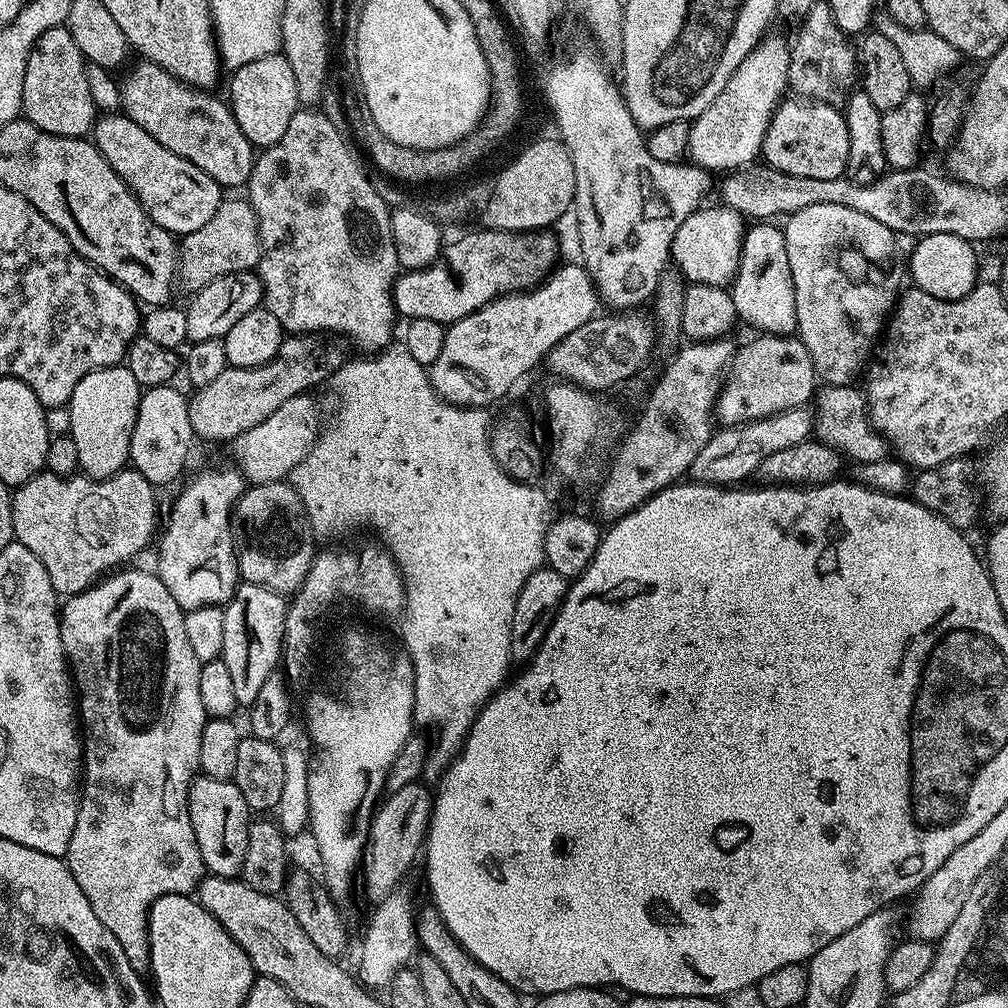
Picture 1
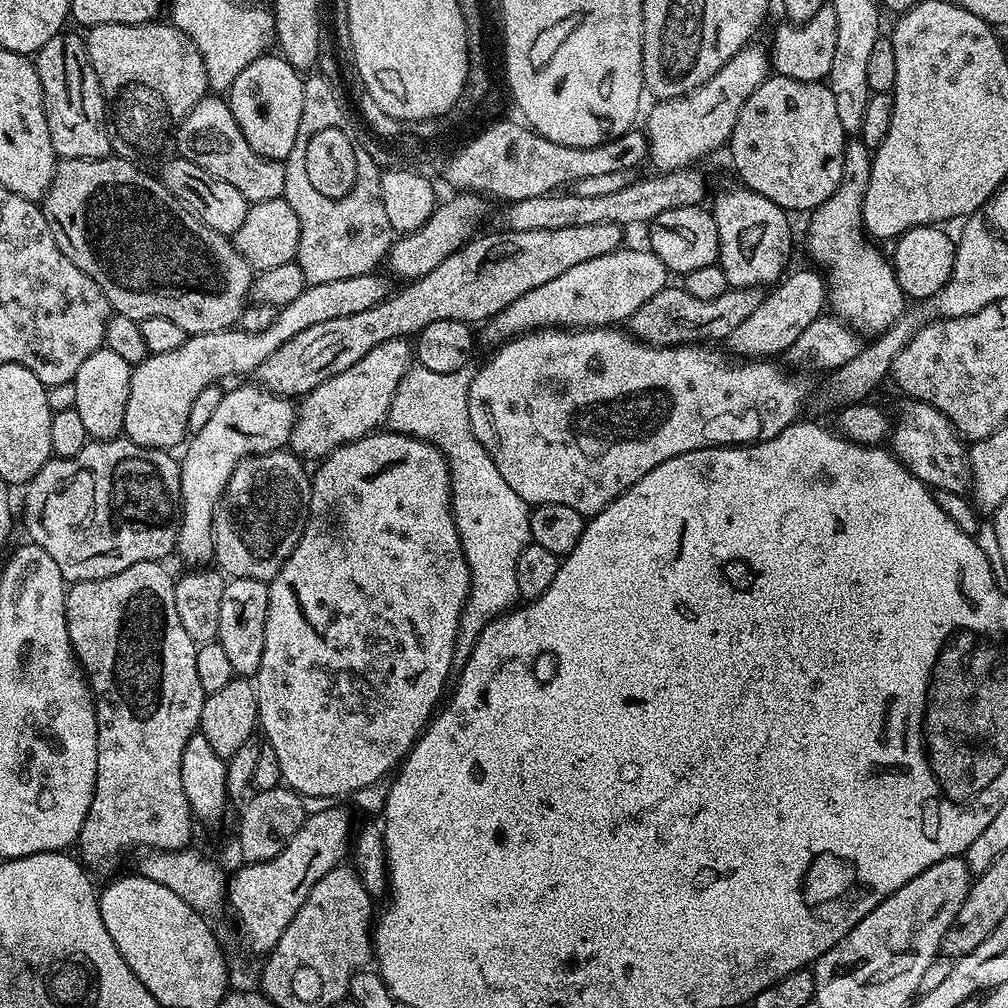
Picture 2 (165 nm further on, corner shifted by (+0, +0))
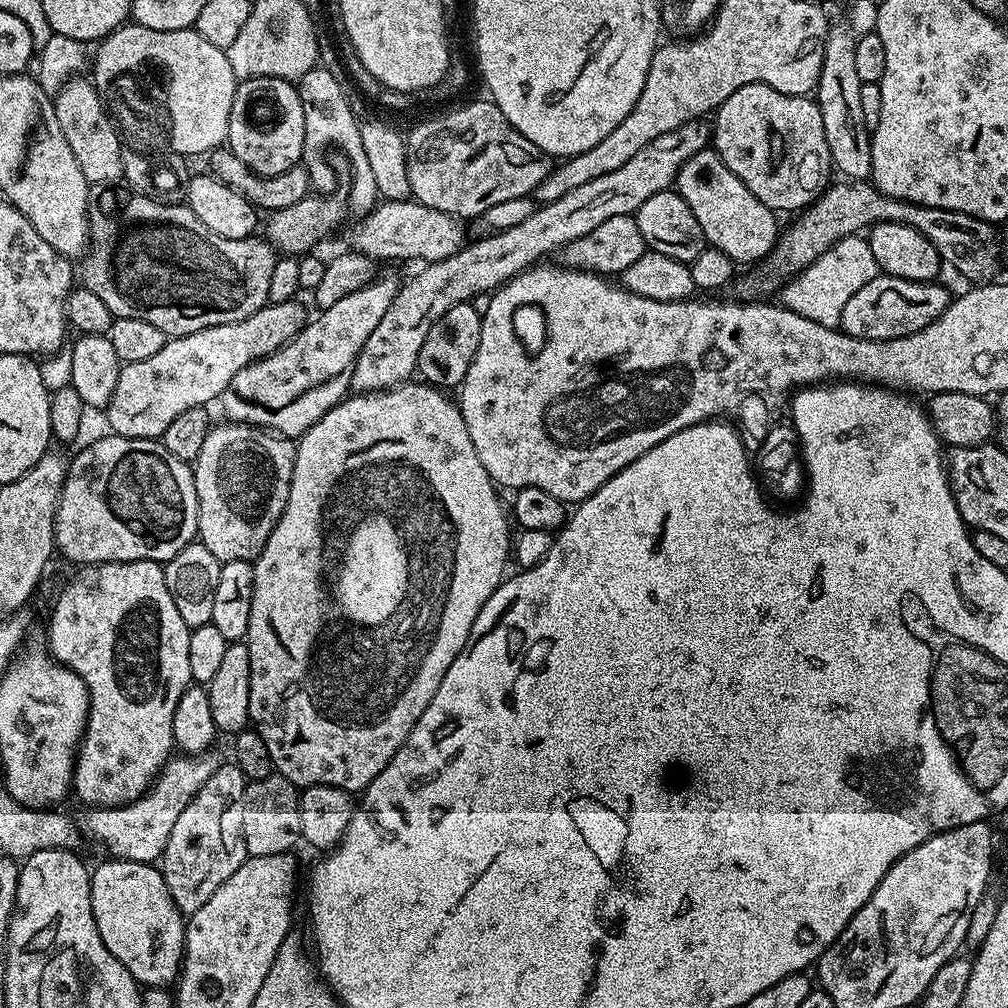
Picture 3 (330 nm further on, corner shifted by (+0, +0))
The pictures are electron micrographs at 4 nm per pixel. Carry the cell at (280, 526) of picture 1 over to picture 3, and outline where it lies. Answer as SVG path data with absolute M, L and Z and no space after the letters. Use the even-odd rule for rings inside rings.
M213 423L209 427L206 442L202 442L202 450L198 450L198 458L192 468L198 498L196 534L199 543L204 544L206 550L210 550L210 554L214 554L214 558L218 558L221 562L225 560L255 561L266 546L286 506L286 498L290 498L296 444L287 436L271 430L254 428L251 424L223 423Z

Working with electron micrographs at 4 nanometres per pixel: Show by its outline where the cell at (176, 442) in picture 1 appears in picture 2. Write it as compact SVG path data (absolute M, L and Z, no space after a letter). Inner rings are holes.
M380 275L338 278L334 282L307 285L298 298L277 311L274 322L270 322L266 330L225 330L201 336L189 335L178 350L148 355L132 369L123 435L143 448L172 450L175 444L183 445L189 435L190 406L194 406L194 398L198 398L206 386L223 381L223 376L232 376L235 372L255 373L256 368L266 362L274 350L278 350L278 346L290 342L294 334L302 334L302 330L318 326L318 322L346 318L346 314L362 314L362 310L378 306L378 302L390 295L389 277Z

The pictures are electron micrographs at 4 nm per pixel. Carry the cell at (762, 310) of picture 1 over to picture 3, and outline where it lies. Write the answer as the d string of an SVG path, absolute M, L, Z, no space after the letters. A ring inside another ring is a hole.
M715 147L704 148L682 165L676 175L674 191L683 198L686 206L690 206L690 210L694 210L694 218L698 218L698 226L702 226L705 241L711 247L722 250L722 254L736 261L737 265L755 265L776 247L777 213L750 194L750 190L734 175L730 166L722 162Z

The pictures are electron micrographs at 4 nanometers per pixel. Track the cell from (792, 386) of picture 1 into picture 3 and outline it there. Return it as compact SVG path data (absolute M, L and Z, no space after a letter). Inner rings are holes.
M875 276L850 302L846 302L846 310L842 310L839 331L863 340L893 340L906 334L914 334L930 322L934 322L946 310L950 295L940 282L927 280L916 282L897 276Z

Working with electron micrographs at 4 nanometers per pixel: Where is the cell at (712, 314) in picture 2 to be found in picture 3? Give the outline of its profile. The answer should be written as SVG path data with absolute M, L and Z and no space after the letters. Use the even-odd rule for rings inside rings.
M844 178L841 179L839 182L841 184L836 184L836 182L829 183L828 187L825 188L824 191L821 192L820 195L817 196L816 199L813 200L807 208L803 209L803 211L801 211L799 215L795 217L795 219L793 219L797 220L794 221L793 224L785 230L785 232L783 229L783 231L779 233L776 247L772 249L770 255L767 257L767 259L763 261L763 263L759 265L759 267L757 267L755 270L752 270L757 270L757 272L752 272L749 274L749 276L744 277L742 277L743 275L741 275L739 279L735 281L734 289L736 288L737 294L740 295L737 297L739 297L741 301L760 302L763 301L765 298L771 297L768 296L771 294L771 292L779 293L781 291L782 285L785 282L791 280L792 277L797 276L799 272L802 271L806 266L810 266L811 264L813 264L814 261L816 261L822 253L824 253L826 250L830 250L830 246L834 246L835 244L837 244L838 241L846 236L855 236L857 234L863 233L865 229L867 229L869 226L874 224L881 224L882 222L898 222L899 224L905 224L906 226L910 226L914 230L918 230L918 234L922 234L925 238L927 238L927 240L931 242L931 244L934 246L934 250L938 250L941 261L943 261L943 263L947 265L947 267L949 264L949 266L952 267L954 271L961 272L961 274L964 275L966 279L972 280L968 282L988 282L991 281L993 277L995 277L992 275L994 275L995 272L998 271L1000 268L1000 236L998 233L996 233L997 225L995 223L989 222L987 220L979 220L977 216L962 214L958 210L942 210L938 206L922 206L921 204L915 204L914 202L906 202L905 200L899 200L898 198L890 198L886 194L882 194L881 192L879 192L879 190L877 190L876 188L876 185L869 182L868 180L850 180Z

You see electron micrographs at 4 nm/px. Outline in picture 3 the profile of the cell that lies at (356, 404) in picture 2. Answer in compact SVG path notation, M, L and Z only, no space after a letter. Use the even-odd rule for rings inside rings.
M703 119L691 120L674 130L670 134L662 134L662 138L654 138L650 146L642 146L630 162L618 166L618 170L610 174L602 174L602 178L594 178L594 182L586 182L586 186L578 186L578 190L570 190L562 194L549 204L540 204L530 214L530 218L524 219L518 226L510 226L510 230L493 232L485 235L485 240L476 240L465 243L463 248L454 253L450 258L442 258L433 264L425 263L424 268L413 280L404 280L398 291L394 302L390 302L390 310L382 314L382 322L370 330L370 338L366 338L366 346L356 359L356 365L352 371L351 391L356 394L366 392L383 392L386 388L395 388L397 384L402 384L413 379L416 372L418 354L422 350L422 342L426 342L426 334L430 334L430 326L450 310L450 306L458 306L475 301L479 292L483 294L491 293L514 279L518 273L524 269L533 267L537 262L543 261L550 252L555 253L561 248L565 248L574 238L582 238L582 234L590 234L590 230L595 230L601 222L606 222L606 218L618 218L619 216L631 216L646 202L646 198L652 197L659 192L667 192L675 185L678 170L687 160L694 158L710 144L710 128Z

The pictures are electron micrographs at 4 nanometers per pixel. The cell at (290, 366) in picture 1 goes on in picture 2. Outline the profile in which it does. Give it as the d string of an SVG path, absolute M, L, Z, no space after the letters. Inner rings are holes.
M591 224L590 226L562 226L560 230L518 230L509 232L488 232L477 234L463 244L446 262L434 266L430 274L419 276L417 280L405 283L391 293L388 299L378 302L370 310L362 310L362 314L346 314L346 318L330 318L330 322L318 322L318 326L310 326L310 330L302 330L302 334L294 334L290 342L278 346L266 362L262 362L254 373L254 380L259 387L267 388L276 396L303 398L313 392L326 378L334 378L334 374L342 374L342 370L350 370L362 354L368 354L374 346L397 338L412 338L421 332L430 322L457 320L469 326L479 325L496 316L514 298L520 298L534 286L543 286L558 278L558 274L566 274L578 262L590 262L590 258L602 258L602 254L610 254L621 247L621 225Z

